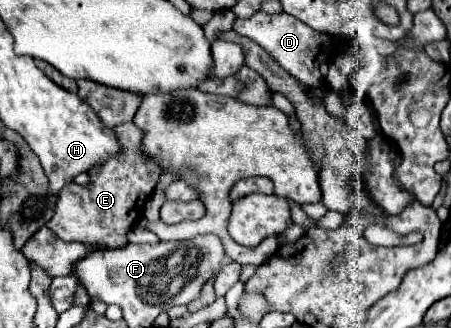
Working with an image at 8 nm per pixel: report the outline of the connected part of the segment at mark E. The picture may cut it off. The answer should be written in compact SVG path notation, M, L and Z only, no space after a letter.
M124 123L114 127L114 133L120 143L120 153L116 157L108 157L102 165L94 165L94 169L86 171L90 177L88 185L70 183L66 185L56 201L54 217L48 227L68 243L82 243L88 247L124 247L128 243L128 231L142 217L146 191L152 191L160 179L158 167L152 165L146 157L138 153L140 145L140 129L132 123Z

